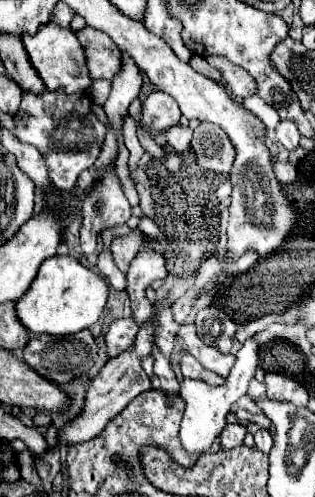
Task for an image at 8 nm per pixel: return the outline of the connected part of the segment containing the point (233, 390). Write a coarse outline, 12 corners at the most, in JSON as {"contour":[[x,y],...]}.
{"contour":[[247,339],[221,387],[185,379],[179,439],[201,455],[247,393],[257,349]]}

